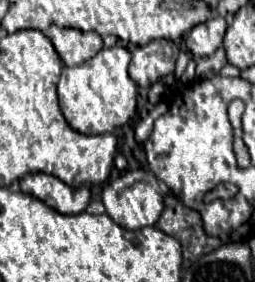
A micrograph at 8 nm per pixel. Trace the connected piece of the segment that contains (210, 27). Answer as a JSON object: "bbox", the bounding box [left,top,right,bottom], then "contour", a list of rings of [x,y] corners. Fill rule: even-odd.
{"bbox":[185,17,227,57],"contour":[[[211,17],[205,23],[199,23],[189,31],[187,41],[185,41],[187,49],[195,57],[207,57],[221,47],[225,31],[227,31],[225,19],[223,17]]]}

